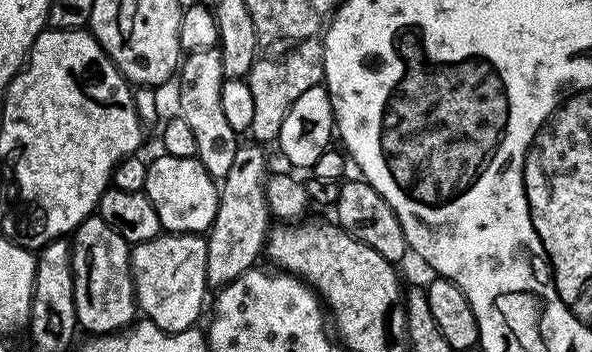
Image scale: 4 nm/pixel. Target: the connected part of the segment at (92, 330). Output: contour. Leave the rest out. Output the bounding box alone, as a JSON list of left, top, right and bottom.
[71,214,137,334]

